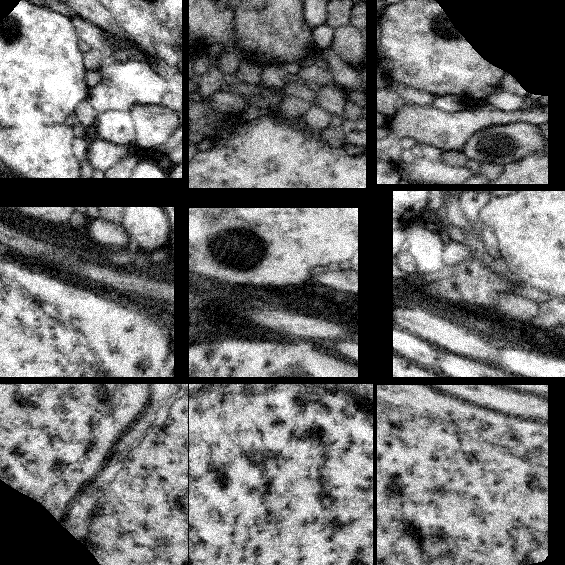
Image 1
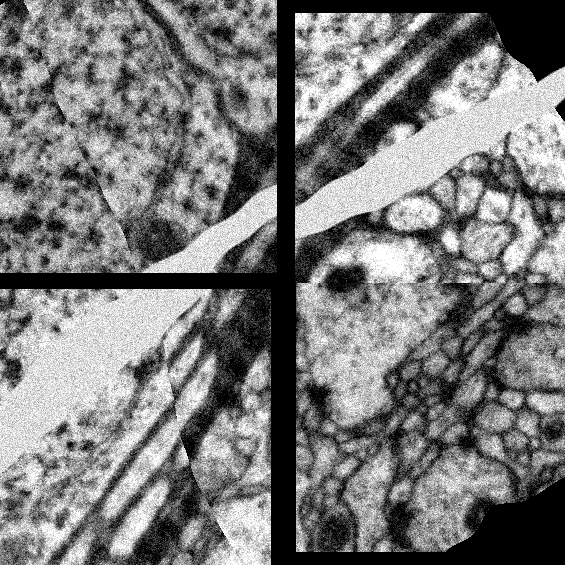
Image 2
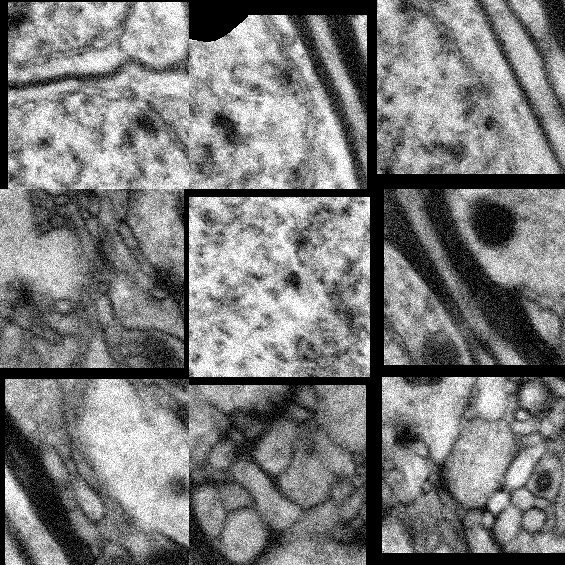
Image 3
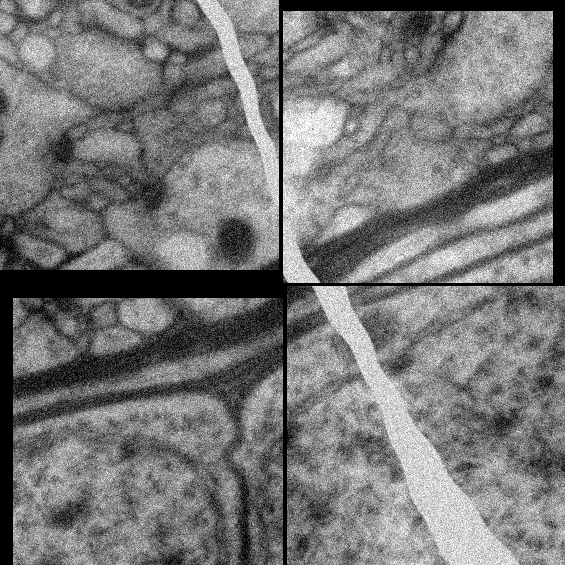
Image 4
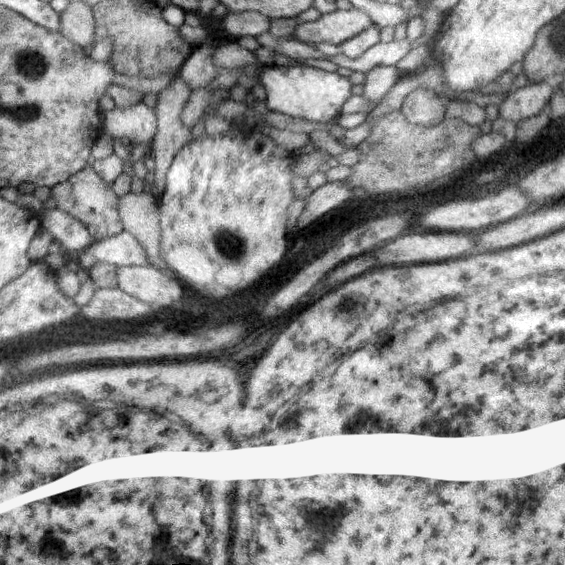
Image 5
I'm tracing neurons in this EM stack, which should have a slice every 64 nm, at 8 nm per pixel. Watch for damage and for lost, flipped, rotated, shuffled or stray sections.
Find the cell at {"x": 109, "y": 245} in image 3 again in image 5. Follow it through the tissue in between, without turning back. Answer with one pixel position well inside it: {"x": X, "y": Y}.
{"x": 334, "y": 28}

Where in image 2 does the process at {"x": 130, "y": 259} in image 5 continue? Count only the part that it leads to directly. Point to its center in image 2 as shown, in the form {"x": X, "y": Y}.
{"x": 468, "y": 189}

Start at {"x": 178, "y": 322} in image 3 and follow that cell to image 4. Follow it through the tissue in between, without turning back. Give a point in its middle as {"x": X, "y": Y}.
{"x": 365, "y": 53}

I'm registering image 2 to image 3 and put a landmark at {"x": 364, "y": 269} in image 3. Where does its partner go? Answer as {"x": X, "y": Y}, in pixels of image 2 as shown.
{"x": 62, "y": 241}

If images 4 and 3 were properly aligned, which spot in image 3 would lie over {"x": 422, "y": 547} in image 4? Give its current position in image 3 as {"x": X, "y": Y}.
{"x": 230, "y": 283}

